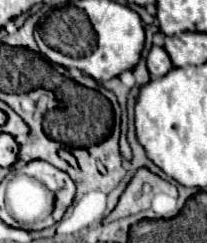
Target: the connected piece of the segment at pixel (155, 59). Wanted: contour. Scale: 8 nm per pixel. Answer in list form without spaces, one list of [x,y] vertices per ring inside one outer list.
[[[154,46],[154,48],[150,50],[146,62],[148,62],[148,70],[150,70],[152,80],[162,78],[164,74],[168,74],[168,72],[172,70],[170,56],[168,56],[168,52],[166,52],[164,48],[160,48],[160,46]]]

